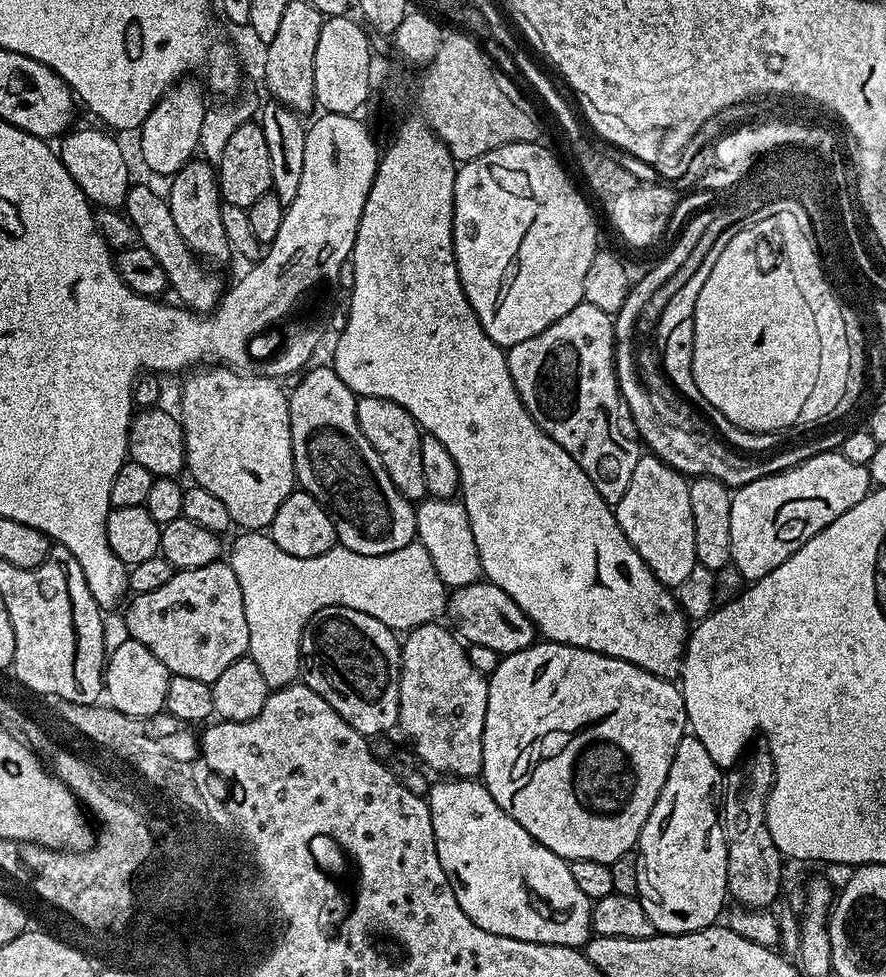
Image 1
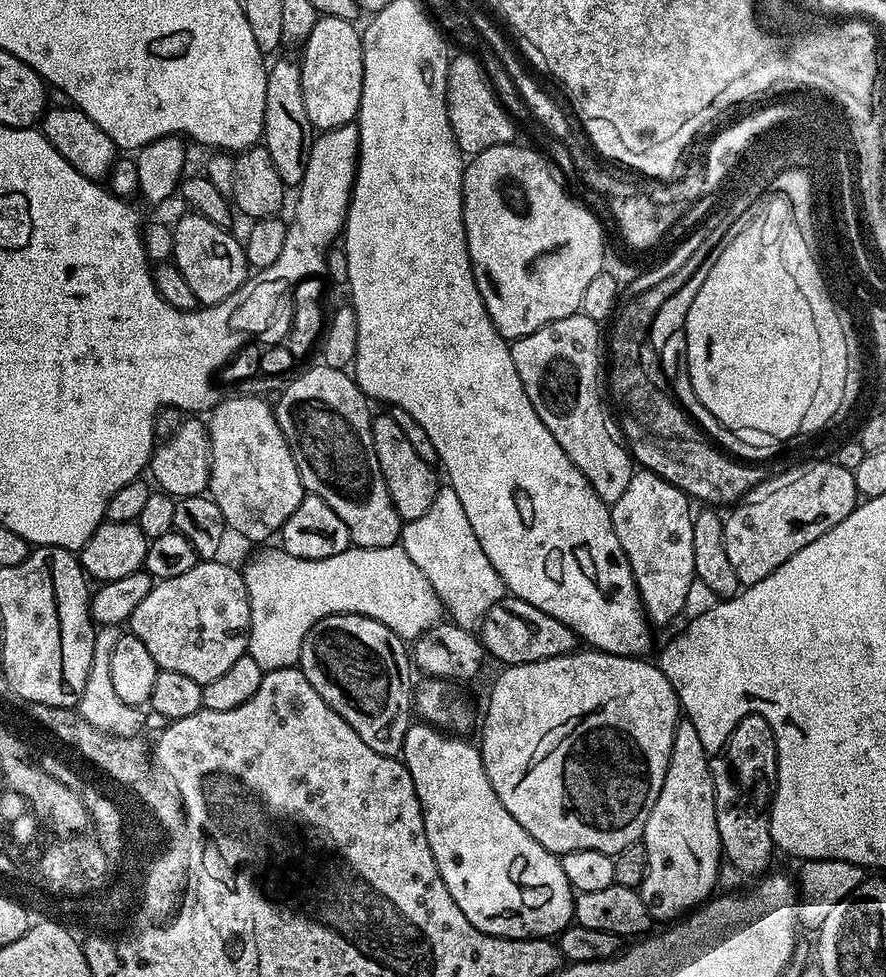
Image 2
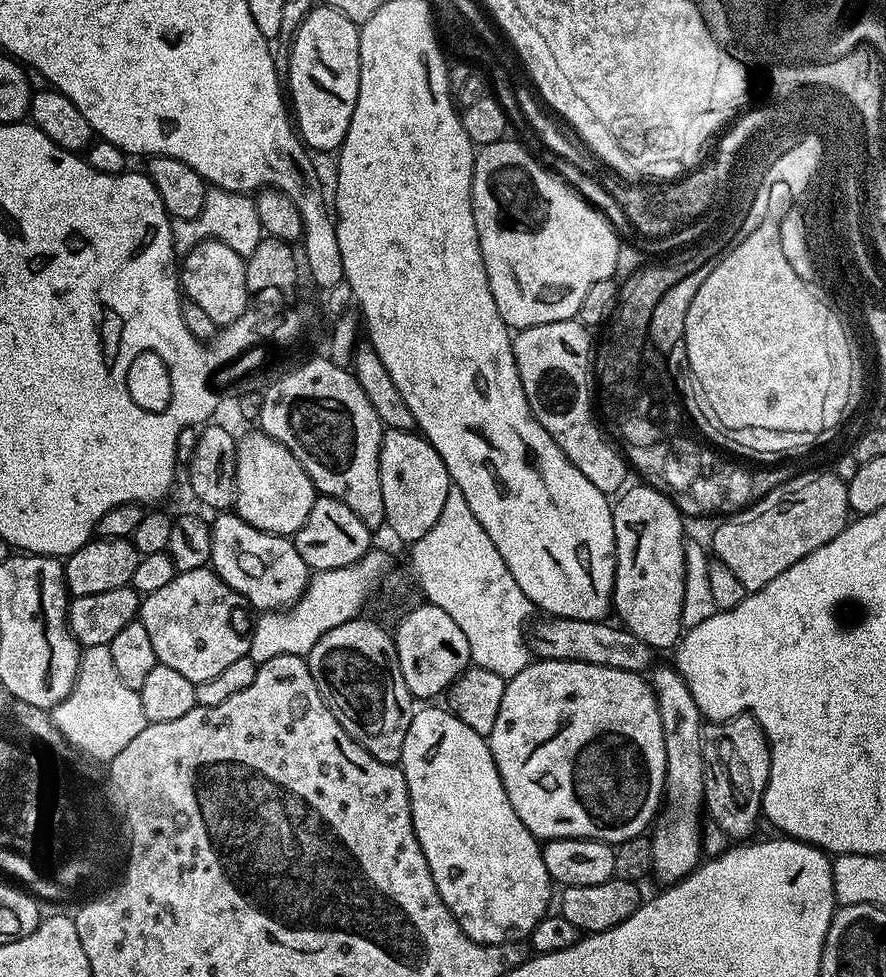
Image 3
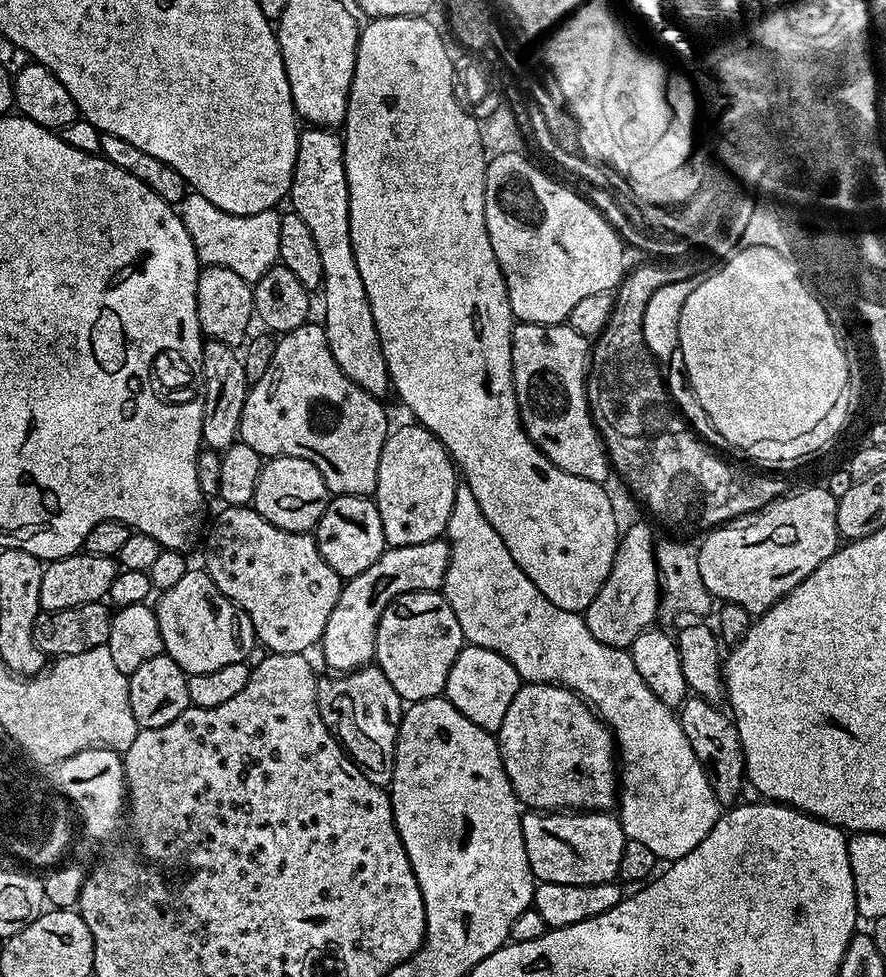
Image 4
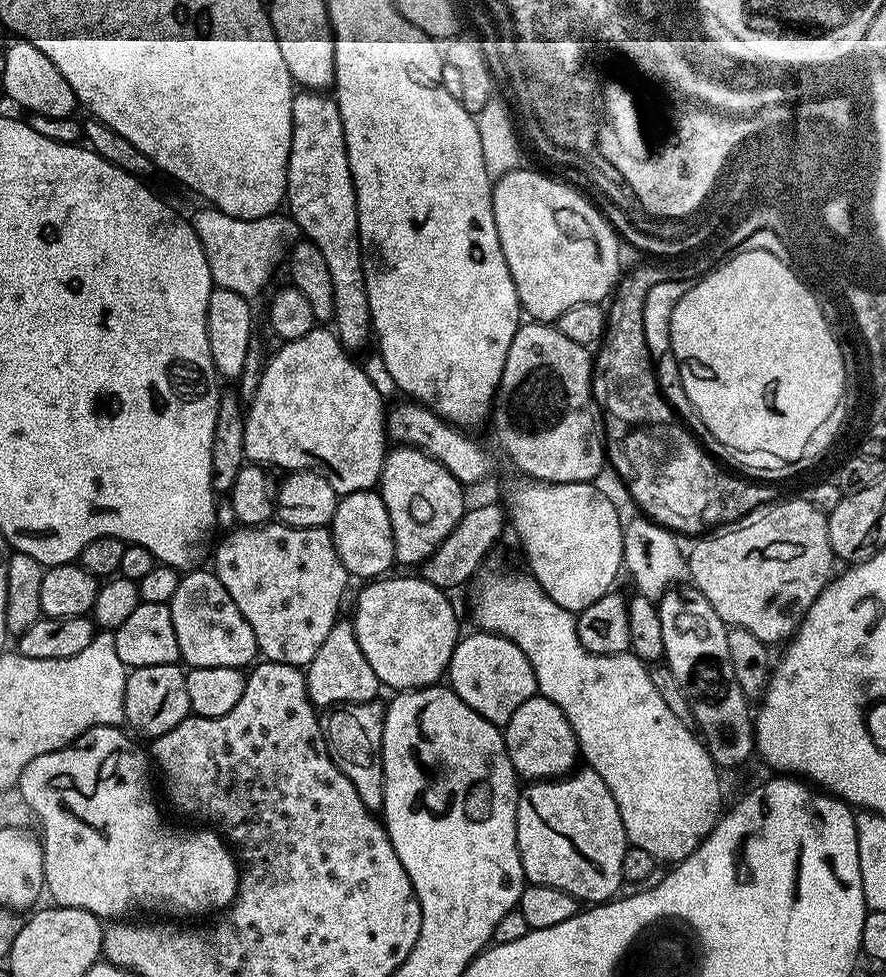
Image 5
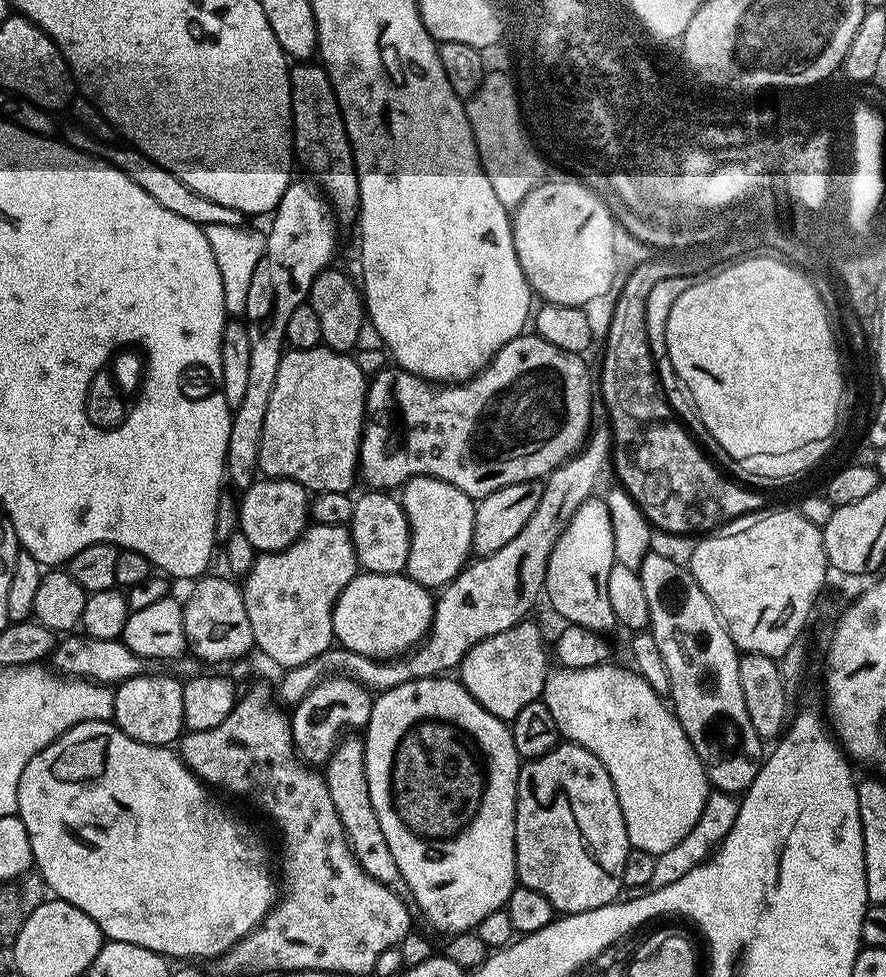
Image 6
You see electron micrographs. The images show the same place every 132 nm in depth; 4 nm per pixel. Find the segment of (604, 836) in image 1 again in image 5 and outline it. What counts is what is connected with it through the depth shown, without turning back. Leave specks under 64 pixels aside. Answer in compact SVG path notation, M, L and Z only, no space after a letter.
M535 694L528 701L522 702L508 724L503 725L502 731L504 749L508 751L517 777L525 781L563 778L577 767L578 749L574 730L566 714L562 714L562 710L558 710L558 706L554 706L554 702L550 702L545 696Z

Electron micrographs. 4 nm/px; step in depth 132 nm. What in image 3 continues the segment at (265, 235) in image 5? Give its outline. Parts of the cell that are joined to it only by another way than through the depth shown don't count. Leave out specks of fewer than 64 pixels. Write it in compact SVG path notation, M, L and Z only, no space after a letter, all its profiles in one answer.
M209 187L202 214L193 220L172 220L172 241L177 257L183 258L190 249L203 240L226 242L230 250L247 257L254 254L254 246L262 239L262 229L258 222L258 210L251 195L242 192L227 192L221 188Z

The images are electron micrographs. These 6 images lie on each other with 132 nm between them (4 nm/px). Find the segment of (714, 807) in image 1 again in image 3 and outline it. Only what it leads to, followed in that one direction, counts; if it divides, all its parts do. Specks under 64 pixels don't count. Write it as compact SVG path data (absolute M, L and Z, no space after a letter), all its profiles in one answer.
M671 663L659 664L651 669L650 683L658 702L658 712L662 714L662 734L666 742L668 799L666 811L663 813L664 821L662 816L655 825L656 832L654 828L651 833L654 846L652 870L655 879L660 879L661 885L667 886L684 880L702 860L702 823L700 824L700 812L702 816L704 802L702 742L706 721L700 715L698 702L694 702L694 694L690 694L680 671Z

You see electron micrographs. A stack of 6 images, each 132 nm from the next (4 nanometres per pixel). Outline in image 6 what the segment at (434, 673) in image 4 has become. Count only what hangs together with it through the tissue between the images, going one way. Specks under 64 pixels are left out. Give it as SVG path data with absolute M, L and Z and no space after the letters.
M361 571L342 590L332 611L335 643L375 660L393 660L412 651L432 628L434 596L407 574Z

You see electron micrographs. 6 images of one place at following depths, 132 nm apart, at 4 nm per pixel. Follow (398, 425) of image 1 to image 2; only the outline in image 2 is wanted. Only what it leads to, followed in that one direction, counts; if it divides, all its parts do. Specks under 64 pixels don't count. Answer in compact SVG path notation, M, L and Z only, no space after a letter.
M390 414L373 415L372 437L374 438L374 454L378 454L378 466L384 475L386 490L394 502L394 510L398 510L401 521L404 522L422 518L422 514L426 514L430 502L434 502L436 497L437 469L422 458L418 458L414 446L410 446L406 434L402 434L398 422L394 422L394 418Z

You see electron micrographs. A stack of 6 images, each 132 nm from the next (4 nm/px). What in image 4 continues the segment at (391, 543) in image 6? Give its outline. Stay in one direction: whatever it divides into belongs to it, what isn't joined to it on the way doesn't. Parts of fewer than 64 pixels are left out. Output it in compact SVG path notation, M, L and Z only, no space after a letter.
M333 495L322 518L316 523L314 535L322 558L326 558L330 570L337 572L341 578L357 576L362 574L362 570L374 566L386 547L378 506L375 499L367 496Z

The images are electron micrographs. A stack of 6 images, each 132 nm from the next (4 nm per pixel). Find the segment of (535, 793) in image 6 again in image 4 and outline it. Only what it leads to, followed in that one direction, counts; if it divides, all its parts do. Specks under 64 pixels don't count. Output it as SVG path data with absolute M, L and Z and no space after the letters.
M528 810L520 817L522 838L526 842L526 858L530 862L533 877L540 882L562 882L574 886L590 886L613 882L620 875L625 835L619 815L611 811L587 810Z

